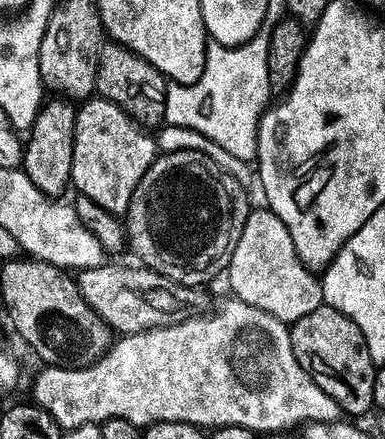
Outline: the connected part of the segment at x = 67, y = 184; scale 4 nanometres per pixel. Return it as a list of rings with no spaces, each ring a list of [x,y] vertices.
[[[65,100],[46,101],[34,126],[27,134],[24,147],[23,171],[35,184],[39,192],[56,200],[64,199],[64,194],[71,190],[73,181],[73,161],[75,160],[75,128],[77,127],[76,105]]]

